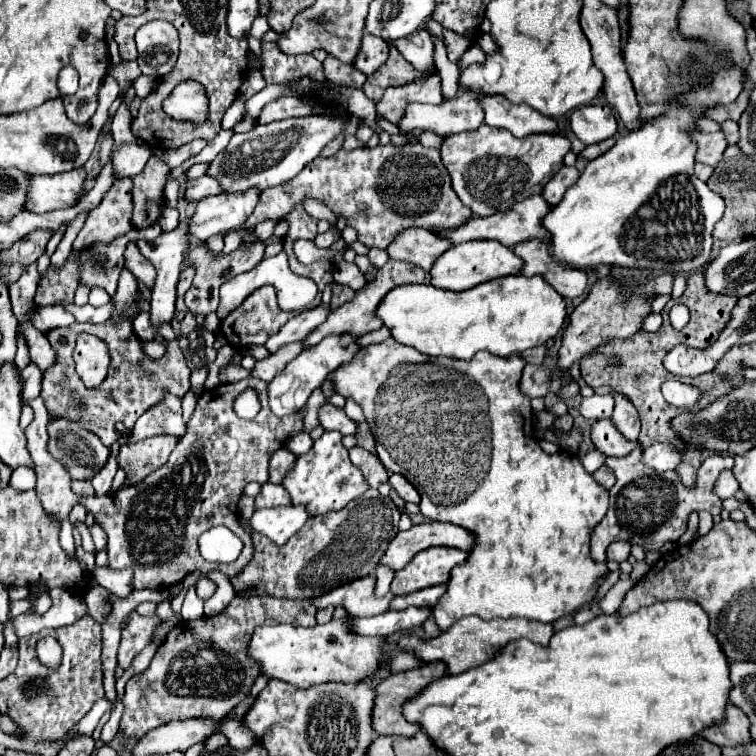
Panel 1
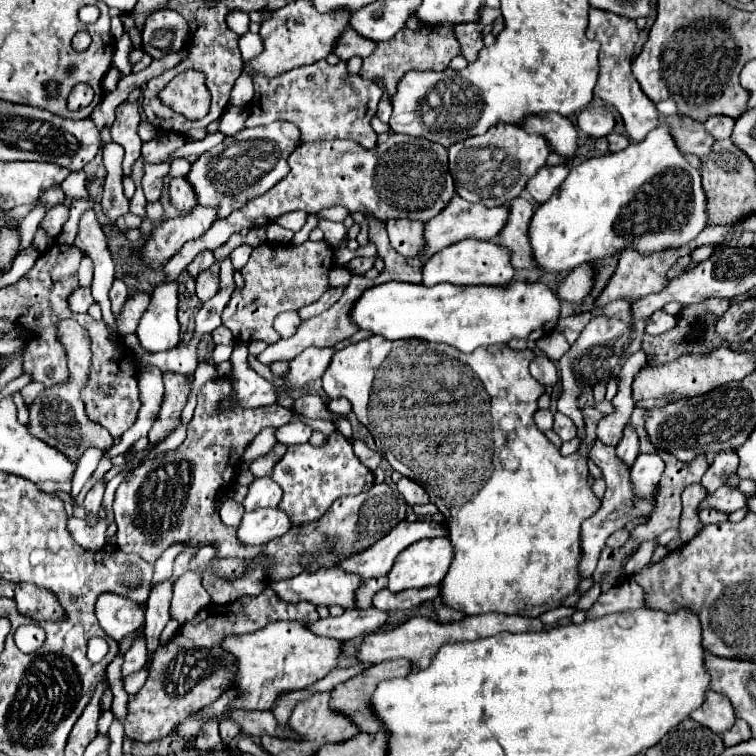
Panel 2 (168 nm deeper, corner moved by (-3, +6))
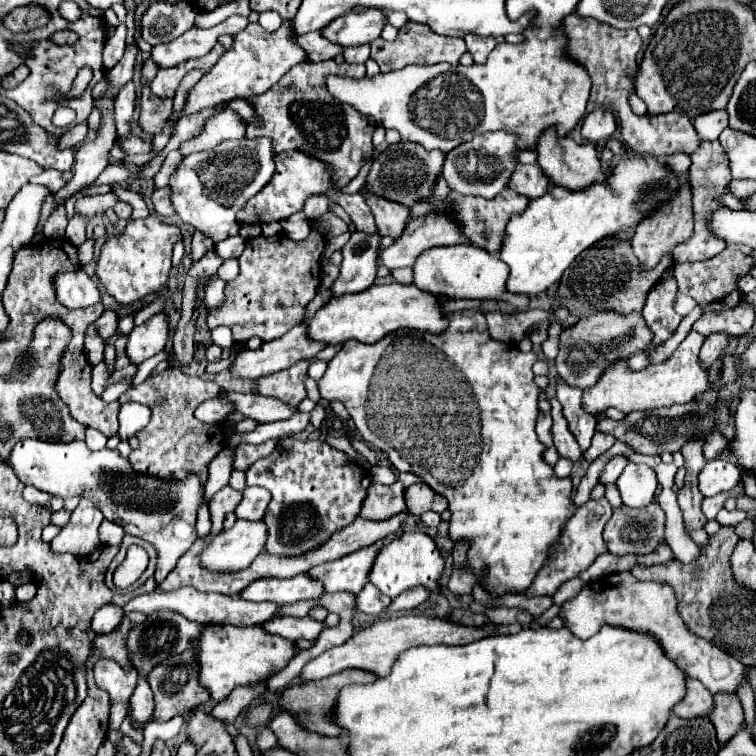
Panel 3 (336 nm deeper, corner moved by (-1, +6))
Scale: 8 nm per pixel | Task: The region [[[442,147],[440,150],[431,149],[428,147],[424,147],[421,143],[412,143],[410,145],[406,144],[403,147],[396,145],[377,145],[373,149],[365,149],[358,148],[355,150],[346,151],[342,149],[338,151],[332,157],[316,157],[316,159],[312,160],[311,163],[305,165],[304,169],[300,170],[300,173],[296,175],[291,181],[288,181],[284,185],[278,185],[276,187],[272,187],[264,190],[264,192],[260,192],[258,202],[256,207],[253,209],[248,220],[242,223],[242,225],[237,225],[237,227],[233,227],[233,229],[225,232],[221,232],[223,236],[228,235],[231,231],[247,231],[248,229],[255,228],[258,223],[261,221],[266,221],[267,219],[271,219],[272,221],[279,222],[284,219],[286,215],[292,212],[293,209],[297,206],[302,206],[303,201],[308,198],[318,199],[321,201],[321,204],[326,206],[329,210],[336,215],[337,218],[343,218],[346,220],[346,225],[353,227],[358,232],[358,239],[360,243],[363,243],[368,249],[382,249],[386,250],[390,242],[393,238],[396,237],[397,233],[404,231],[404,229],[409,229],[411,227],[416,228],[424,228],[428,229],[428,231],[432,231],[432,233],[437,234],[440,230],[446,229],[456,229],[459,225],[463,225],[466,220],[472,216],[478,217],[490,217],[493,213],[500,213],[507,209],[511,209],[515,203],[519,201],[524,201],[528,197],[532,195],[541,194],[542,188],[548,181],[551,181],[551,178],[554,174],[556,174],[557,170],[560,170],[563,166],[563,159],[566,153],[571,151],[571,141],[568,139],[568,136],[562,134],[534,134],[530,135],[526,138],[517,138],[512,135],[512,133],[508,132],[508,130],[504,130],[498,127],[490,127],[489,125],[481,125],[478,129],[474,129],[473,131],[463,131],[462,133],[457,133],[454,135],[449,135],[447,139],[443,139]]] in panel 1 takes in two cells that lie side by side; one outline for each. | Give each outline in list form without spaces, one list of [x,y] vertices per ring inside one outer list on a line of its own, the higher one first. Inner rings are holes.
[[[481,125],[473,131],[463,131],[454,135],[449,135],[443,139],[441,159],[451,177],[452,189],[456,196],[472,210],[473,216],[490,217],[493,213],[500,213],[511,209],[515,203],[524,201],[532,195],[541,194],[542,188],[563,166],[563,159],[566,153],[571,151],[571,141],[568,136],[562,134],[534,134],[526,138],[517,138],[498,127]]]
[[[419,142],[406,144],[403,147],[380,144],[373,149],[358,148],[350,151],[342,149],[332,157],[316,157],[311,163],[305,165],[304,169],[301,169],[291,181],[260,192],[257,205],[248,220],[221,234],[225,236],[231,231],[247,231],[267,219],[279,222],[295,207],[302,206],[305,199],[312,197],[321,201],[321,204],[331,210],[337,218],[346,220],[346,225],[356,229],[357,241],[363,243],[368,249],[386,250],[397,233],[404,229],[424,228],[437,234],[440,230],[456,229],[473,216],[472,210],[462,204],[452,189],[451,177],[437,149],[424,147]]]

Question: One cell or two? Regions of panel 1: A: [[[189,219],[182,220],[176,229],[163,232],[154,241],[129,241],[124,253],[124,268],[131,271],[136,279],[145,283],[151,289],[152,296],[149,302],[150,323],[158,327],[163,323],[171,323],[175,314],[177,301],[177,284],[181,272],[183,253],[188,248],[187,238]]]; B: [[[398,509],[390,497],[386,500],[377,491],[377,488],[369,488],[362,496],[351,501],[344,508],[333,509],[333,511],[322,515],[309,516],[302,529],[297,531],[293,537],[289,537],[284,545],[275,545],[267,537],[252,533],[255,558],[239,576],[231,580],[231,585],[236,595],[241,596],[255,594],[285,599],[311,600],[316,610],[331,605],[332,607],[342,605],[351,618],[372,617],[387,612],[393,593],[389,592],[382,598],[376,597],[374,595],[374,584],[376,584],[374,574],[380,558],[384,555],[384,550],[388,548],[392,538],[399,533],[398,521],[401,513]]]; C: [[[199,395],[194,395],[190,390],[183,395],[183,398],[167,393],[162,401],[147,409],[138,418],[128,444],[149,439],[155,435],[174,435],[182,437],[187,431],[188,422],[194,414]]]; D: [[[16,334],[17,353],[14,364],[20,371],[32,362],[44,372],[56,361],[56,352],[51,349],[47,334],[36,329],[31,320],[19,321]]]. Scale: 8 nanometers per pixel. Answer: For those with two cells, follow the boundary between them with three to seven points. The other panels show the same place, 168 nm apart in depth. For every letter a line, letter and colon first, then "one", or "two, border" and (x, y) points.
A: two, border (137, 242), (138, 251), (156, 271), (151, 288)
B: two, border (373, 575), (367, 574), (339, 584), (311, 600)
C: two, border (181, 398), (182, 420), (186, 425)
D: two, border (17, 334), (19, 333), (23, 336), (31, 361)

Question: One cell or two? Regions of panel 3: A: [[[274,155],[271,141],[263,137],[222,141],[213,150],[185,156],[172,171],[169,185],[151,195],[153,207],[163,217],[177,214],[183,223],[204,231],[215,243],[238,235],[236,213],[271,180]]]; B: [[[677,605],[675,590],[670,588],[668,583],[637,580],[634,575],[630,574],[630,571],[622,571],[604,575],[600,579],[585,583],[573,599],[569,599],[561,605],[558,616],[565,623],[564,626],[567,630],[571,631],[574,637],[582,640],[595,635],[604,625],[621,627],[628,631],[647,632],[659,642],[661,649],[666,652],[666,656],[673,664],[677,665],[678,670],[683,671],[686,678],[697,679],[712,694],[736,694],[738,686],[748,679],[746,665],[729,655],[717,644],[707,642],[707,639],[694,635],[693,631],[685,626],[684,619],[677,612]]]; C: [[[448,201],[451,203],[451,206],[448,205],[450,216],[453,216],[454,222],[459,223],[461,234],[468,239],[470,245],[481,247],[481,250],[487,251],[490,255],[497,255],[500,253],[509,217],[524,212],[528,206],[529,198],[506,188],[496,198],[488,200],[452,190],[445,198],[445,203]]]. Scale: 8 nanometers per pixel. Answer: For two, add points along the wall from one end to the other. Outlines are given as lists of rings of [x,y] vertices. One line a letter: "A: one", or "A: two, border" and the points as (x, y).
A: two, border (168, 185), (171, 191), (172, 209), (176, 213)
B: one
C: one

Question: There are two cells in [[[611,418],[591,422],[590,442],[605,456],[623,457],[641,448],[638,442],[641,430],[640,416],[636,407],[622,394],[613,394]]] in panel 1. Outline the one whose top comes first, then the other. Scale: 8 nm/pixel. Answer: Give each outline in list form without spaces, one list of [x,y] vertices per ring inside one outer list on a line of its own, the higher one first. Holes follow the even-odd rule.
[[[613,394],[614,400],[612,422],[620,430],[625,440],[638,442],[641,430],[640,416],[636,412],[636,407],[629,401],[628,397],[622,394]]]
[[[612,418],[591,422],[590,442],[600,453],[612,457],[623,457],[633,449],[641,448],[639,442],[625,440]]]

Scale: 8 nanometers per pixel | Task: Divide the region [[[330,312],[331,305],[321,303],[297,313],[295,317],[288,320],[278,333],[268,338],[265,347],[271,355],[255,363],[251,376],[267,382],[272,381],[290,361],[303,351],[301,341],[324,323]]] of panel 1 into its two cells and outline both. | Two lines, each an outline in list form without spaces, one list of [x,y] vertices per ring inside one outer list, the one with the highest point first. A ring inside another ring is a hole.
[[[321,303],[297,313],[295,317],[286,322],[278,333],[268,338],[268,342],[265,343],[266,349],[272,354],[276,353],[282,345],[303,341],[316,327],[326,321],[330,312],[331,305]]]
[[[300,341],[282,345],[276,353],[272,353],[267,357],[267,359],[263,359],[263,361],[255,363],[256,365],[252,370],[251,376],[270,382],[302,351],[303,344]]]

